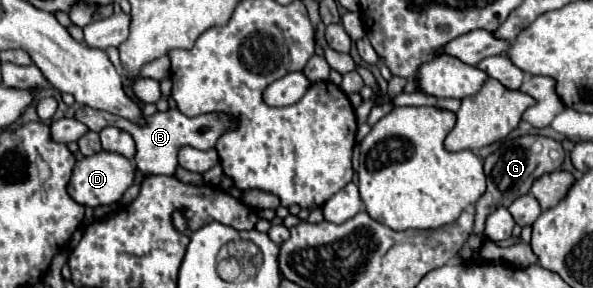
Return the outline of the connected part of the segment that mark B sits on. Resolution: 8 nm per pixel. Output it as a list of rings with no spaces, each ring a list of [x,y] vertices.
[[[89,107],[79,109],[75,117],[79,121],[83,121],[85,125],[89,125],[91,131],[99,131],[105,125],[113,125],[113,127],[127,131],[135,141],[135,147],[137,147],[135,165],[143,175],[173,175],[177,169],[177,153],[181,147],[189,145],[195,149],[211,149],[223,133],[233,131],[239,125],[239,119],[229,115],[229,113],[217,113],[215,111],[215,113],[203,113],[197,117],[185,117],[177,109],[165,111],[165,113],[155,113],[151,117],[143,117],[143,121],[145,121],[143,125],[137,125],[129,119],[117,117],[117,115],[107,113],[107,111],[97,111],[97,109],[89,109]]]

